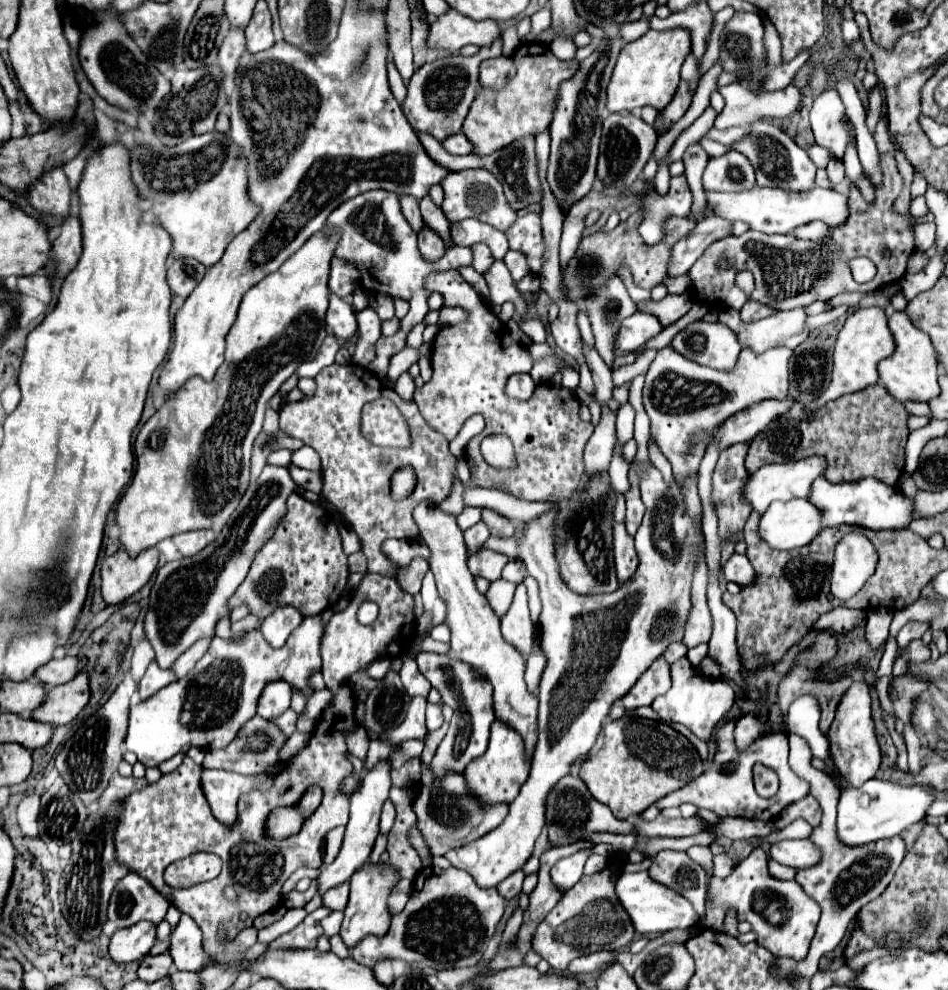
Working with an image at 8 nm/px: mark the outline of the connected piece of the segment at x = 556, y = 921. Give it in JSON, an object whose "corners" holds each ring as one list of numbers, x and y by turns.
{"corners":[[623,853,611,855,607,867,595,875,583,875,579,883,569,889,553,911,541,921,533,937,533,949,545,959,553,971,565,971,567,965,583,955,595,951,621,951,635,937,635,927,625,915,615,893,617,875,623,867]]}

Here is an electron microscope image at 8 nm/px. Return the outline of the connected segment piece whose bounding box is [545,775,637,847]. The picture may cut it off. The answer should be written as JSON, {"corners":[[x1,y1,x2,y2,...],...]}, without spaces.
{"corners":[[567,775,561,779,553,791,549,791,545,801,545,815,547,815,547,829,549,829,549,843,571,845,581,839,581,835,591,835,593,831,609,831,613,835,637,835,637,825,633,821,619,821,613,817,609,807,599,803,587,789,581,777]]}

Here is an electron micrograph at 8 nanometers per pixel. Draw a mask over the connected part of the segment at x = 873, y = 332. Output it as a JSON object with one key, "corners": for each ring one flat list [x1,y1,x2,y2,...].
{"corners":[[867,307,867,309,857,309,853,315,847,317,843,329,839,331,835,353,833,353,833,377,827,387,827,391,809,403,805,407,805,415,811,417,813,411,819,411,827,401,833,401,841,395,861,391,865,387,871,387,873,383,879,381,877,373,877,363,895,351,895,339,893,333,887,327,887,315,881,307]]}

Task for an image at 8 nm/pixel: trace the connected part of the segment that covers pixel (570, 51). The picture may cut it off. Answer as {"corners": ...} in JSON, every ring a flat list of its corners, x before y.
{"corners":[[555,37,549,45,551,51,555,51,557,57,561,57,563,61,571,61,575,59,575,53,577,53,577,45,573,43,573,39,565,39,565,37]]}

